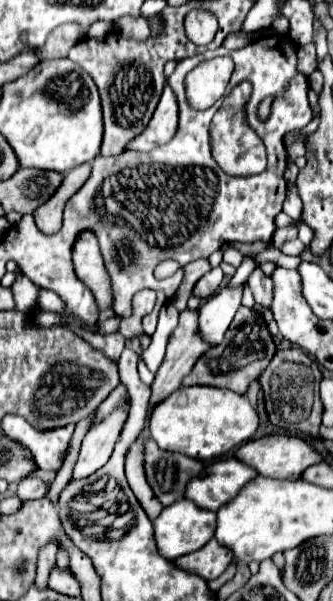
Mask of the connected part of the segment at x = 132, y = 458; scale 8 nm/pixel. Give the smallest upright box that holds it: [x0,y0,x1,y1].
[125,418,163,520]

